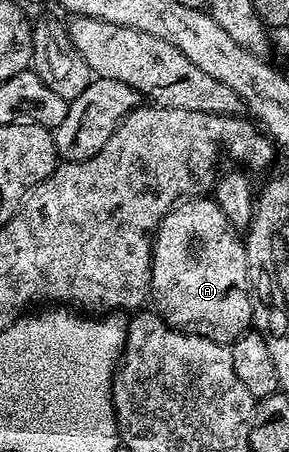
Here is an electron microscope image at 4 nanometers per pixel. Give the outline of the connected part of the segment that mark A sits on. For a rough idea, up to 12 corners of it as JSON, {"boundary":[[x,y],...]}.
{"boundary":[[216,200],[157,227],[151,304],[232,345],[253,322],[245,241]]}

